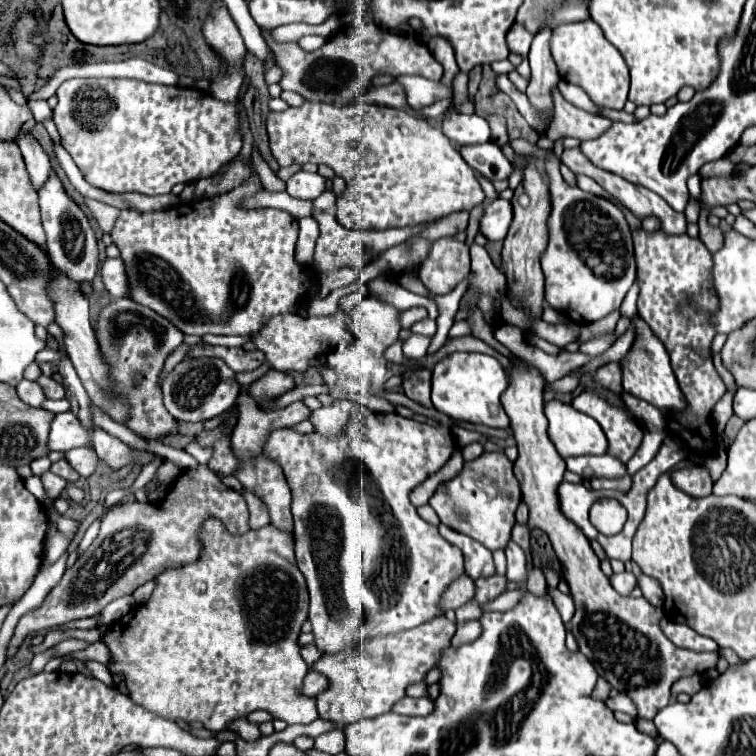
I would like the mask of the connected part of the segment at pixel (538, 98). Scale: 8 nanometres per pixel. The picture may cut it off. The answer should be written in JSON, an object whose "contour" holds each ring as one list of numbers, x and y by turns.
{"contour":[[541,28,535,34,527,56,531,64,531,82,527,86,527,96,531,104,539,110,549,110,553,106,551,88,561,80,549,48,551,34,553,34,551,28]]}

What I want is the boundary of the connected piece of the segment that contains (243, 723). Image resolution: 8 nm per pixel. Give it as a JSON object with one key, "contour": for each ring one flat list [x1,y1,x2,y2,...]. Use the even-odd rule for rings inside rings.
{"contour":[[237,718,229,724,229,730,237,732,243,740,259,740,261,738,261,732,259,732,259,726,257,724,249,724,245,718]]}

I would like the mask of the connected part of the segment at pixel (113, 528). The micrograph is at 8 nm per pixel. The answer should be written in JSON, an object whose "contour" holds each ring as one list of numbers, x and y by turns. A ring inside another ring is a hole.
{"contour":[[207,466,181,474,161,504,125,502,109,508,101,518,99,536,87,552,63,574,61,582,45,598,43,606,27,612,19,620,7,656,13,656,21,640,31,632,97,616,109,602,125,594,133,594,137,586,153,580,161,572,196,561,202,552,199,530,207,518,221,520,227,532,235,536,251,530,249,510,243,496,227,488]]}

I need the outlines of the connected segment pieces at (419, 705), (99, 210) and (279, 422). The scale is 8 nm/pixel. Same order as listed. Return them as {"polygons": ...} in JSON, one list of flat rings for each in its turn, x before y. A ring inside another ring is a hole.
{"polygons":[[[405,696,391,710,395,714,405,714,405,716,425,716,433,710,433,702,429,698,407,698]],[[85,200,85,202,87,202,87,206,91,208,93,216,97,218,101,230,103,230,103,232,111,232,111,228,113,228,113,224,115,224,115,220,117,220,117,216,119,216,121,210,115,208,115,206,97,202,97,200]],[[245,388,239,396,239,422,231,434,231,452,239,458,239,468,233,474,245,490,257,494,269,508,269,516,271,516,271,524,275,524,281,530,293,530,293,518,291,518,291,492,287,486,287,480,281,472,281,466,275,460,269,460,263,456,263,446,265,440,269,438,269,432,273,432,273,428,281,428,281,426,293,426,297,423,307,420,309,417,309,408,303,402,293,402,283,410,275,410,275,412,263,412,259,410,259,406,245,396]]]}

